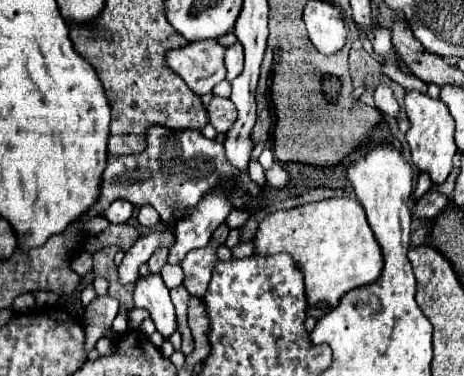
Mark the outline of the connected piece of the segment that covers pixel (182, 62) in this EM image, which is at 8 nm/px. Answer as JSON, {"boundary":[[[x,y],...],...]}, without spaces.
{"boundary":[[[216,40],[190,42],[182,48],[168,50],[166,64],[198,96],[210,94],[212,88],[226,76],[224,46],[220,46]]]}

